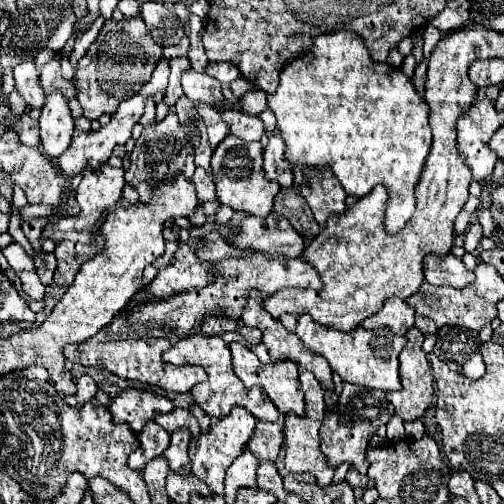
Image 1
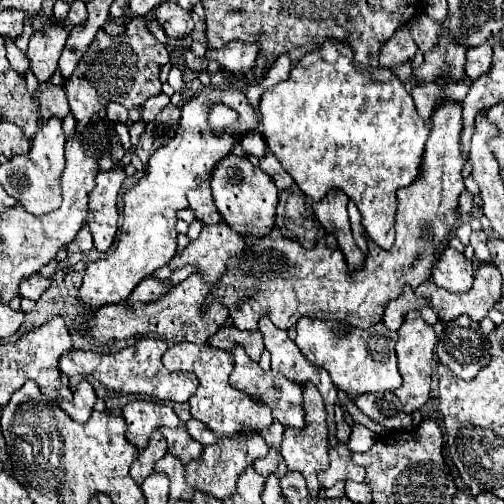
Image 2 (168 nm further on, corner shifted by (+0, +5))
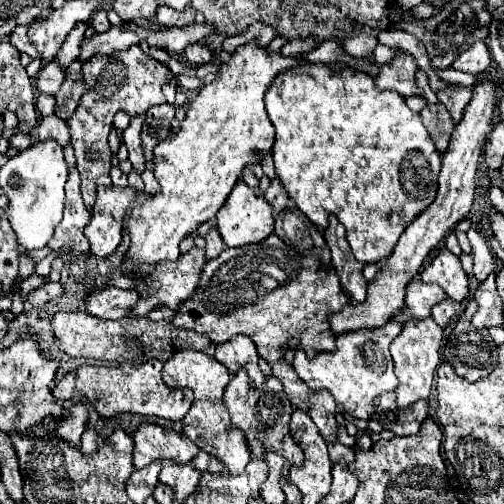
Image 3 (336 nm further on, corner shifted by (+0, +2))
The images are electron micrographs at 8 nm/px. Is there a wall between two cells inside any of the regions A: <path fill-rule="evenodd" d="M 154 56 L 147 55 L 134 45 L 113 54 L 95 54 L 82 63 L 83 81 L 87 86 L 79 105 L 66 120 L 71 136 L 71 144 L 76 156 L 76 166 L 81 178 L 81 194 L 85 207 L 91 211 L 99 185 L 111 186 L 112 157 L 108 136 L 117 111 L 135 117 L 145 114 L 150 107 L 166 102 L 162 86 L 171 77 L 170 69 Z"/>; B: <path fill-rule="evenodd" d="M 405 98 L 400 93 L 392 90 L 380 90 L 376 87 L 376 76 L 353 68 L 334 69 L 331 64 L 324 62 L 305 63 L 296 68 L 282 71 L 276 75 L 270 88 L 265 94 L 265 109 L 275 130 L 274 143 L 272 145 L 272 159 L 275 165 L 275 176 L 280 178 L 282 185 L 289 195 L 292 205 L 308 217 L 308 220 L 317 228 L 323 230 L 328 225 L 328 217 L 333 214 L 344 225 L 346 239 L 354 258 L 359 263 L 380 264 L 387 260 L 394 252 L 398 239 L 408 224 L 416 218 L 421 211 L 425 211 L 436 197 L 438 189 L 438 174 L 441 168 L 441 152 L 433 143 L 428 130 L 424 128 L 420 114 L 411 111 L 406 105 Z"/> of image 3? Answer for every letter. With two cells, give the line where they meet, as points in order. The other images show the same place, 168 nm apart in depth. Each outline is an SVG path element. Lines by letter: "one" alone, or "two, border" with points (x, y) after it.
A: one
B: one

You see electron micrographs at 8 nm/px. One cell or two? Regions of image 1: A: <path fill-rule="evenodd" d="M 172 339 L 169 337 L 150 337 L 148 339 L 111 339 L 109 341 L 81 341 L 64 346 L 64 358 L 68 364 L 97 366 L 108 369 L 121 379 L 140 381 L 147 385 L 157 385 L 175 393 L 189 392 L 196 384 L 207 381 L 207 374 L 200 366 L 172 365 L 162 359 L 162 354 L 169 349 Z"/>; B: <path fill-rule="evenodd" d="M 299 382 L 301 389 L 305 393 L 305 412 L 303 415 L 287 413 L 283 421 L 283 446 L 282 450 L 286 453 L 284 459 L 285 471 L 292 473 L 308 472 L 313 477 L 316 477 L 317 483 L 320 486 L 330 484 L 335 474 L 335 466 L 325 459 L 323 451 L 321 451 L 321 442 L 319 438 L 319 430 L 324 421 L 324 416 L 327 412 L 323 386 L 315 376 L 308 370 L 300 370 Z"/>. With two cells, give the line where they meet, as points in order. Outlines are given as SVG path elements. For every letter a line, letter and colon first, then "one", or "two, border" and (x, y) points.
A: one
B: one

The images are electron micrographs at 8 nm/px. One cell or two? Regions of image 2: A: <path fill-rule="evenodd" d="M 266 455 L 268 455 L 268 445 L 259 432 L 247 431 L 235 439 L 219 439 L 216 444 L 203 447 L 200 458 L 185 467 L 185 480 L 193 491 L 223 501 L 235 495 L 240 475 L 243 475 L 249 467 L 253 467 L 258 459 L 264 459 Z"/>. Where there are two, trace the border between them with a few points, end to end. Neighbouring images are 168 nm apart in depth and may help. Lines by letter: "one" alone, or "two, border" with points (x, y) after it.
A: one

